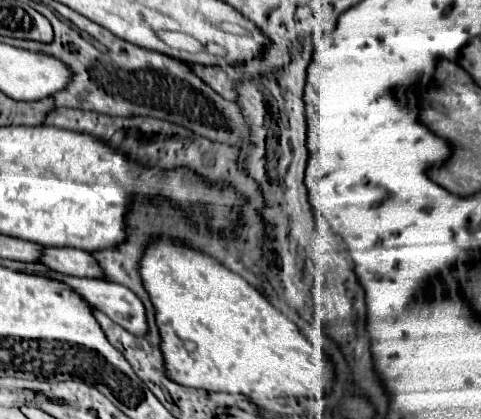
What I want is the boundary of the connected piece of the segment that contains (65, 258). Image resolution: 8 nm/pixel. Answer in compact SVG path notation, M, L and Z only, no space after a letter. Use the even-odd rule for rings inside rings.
M44 248L42 264L66 276L104 278L104 272L100 272L100 264L96 264L96 258L76 248Z

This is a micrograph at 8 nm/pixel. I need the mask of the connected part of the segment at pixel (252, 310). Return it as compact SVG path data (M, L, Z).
M164 238L148 246L140 262L140 276L156 308L166 372L174 382L212 392L264 398L320 398L332 390L336 380L334 362L316 350L300 328L274 308L256 288L252 288L242 276L226 270L214 258L172 244Z

